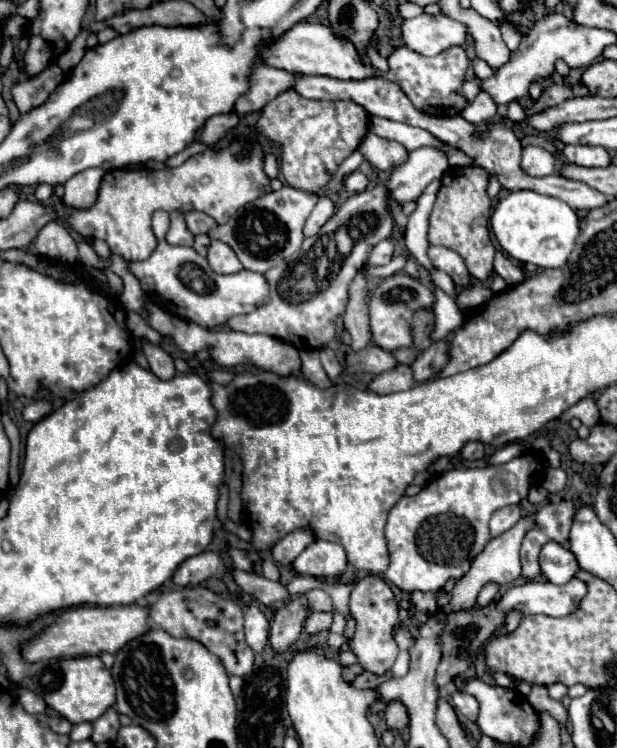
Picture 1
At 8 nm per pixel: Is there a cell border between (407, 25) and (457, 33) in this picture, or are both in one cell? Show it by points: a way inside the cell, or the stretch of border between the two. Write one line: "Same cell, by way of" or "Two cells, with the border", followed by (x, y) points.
Same cell, by way of (432, 25)

